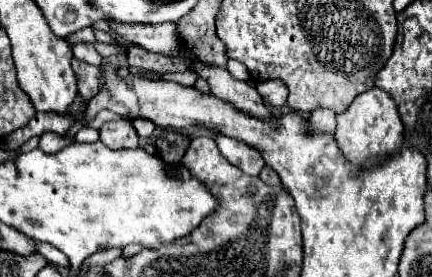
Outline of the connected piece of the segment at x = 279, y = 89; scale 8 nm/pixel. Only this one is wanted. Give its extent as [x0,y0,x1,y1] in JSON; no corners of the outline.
[257,81,289,107]

